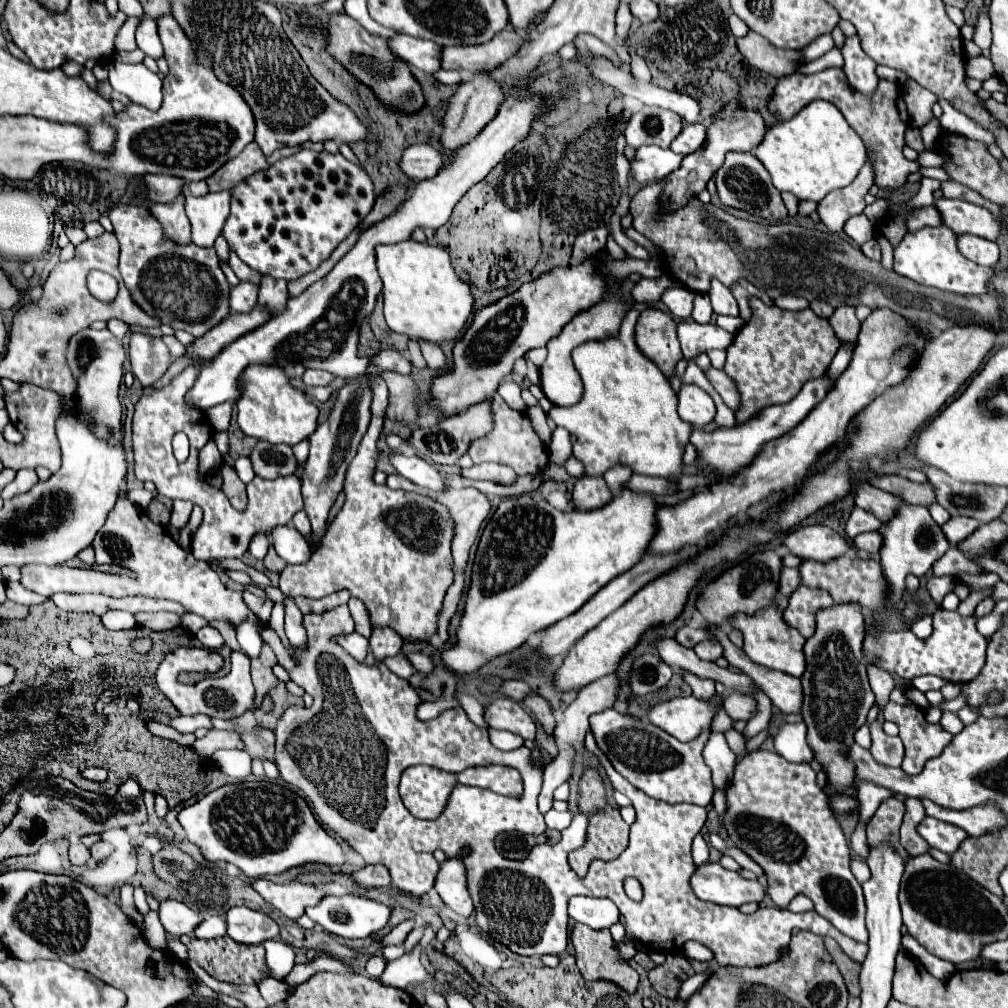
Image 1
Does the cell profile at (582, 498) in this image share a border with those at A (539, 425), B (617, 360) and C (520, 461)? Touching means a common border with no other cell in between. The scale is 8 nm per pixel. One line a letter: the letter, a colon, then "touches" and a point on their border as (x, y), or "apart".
A: apart
B: touches (593, 475)
C: apart

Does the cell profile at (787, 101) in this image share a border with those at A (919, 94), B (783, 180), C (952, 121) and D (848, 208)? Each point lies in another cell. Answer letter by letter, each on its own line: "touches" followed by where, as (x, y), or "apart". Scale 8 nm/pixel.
A: touches (906, 105)
B: touches (843, 117)
C: apart
D: touches (872, 170)

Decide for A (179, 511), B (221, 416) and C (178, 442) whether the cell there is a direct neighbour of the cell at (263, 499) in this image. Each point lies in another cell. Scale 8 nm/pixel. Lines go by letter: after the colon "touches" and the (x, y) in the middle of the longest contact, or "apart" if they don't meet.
A: touches (185, 498)
B: touches (208, 421)
C: touches (172, 446)

